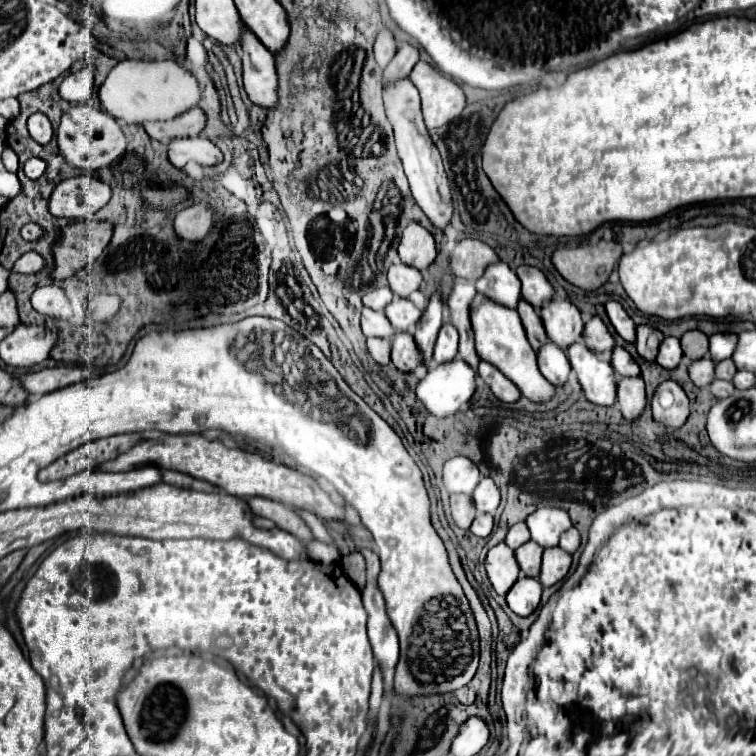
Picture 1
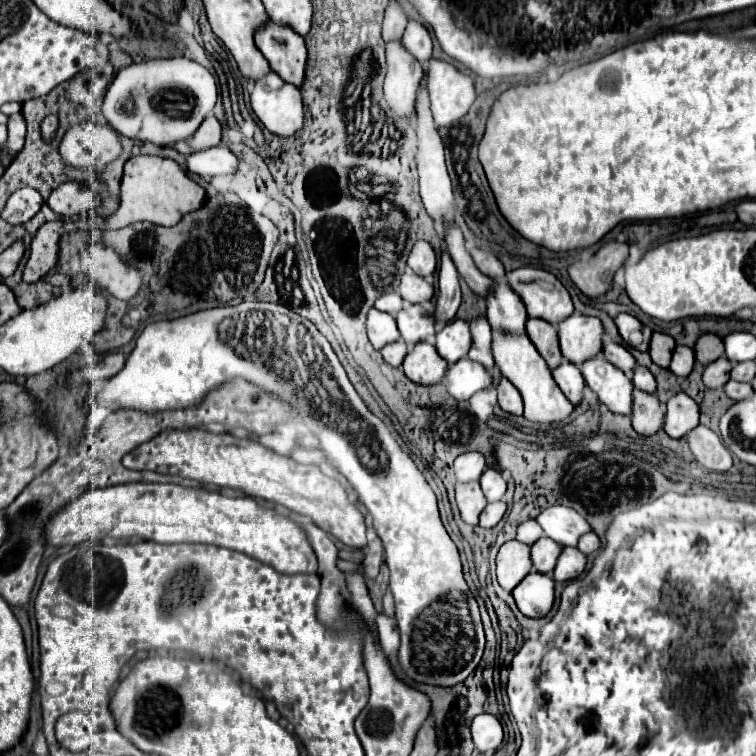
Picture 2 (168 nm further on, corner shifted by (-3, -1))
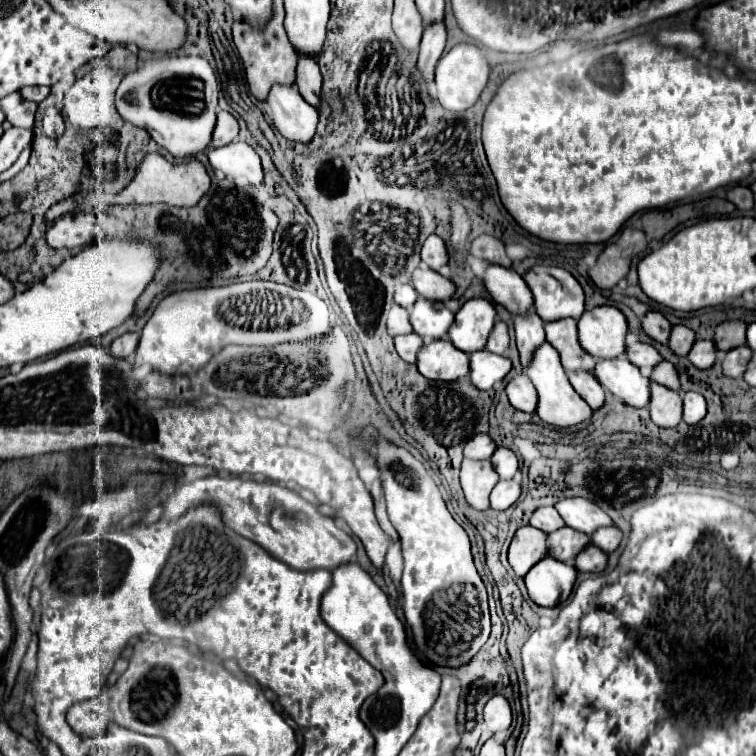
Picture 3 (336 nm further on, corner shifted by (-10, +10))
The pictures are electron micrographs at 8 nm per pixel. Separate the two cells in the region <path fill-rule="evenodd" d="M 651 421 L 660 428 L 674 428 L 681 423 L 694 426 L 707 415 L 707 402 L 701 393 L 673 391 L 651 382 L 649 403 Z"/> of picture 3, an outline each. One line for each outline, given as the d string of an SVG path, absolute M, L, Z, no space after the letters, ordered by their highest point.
M651 382L649 403L651 421L660 428L674 428L683 423L682 392Z
M687 391L683 396L683 423L694 426L707 415L707 402L701 393Z

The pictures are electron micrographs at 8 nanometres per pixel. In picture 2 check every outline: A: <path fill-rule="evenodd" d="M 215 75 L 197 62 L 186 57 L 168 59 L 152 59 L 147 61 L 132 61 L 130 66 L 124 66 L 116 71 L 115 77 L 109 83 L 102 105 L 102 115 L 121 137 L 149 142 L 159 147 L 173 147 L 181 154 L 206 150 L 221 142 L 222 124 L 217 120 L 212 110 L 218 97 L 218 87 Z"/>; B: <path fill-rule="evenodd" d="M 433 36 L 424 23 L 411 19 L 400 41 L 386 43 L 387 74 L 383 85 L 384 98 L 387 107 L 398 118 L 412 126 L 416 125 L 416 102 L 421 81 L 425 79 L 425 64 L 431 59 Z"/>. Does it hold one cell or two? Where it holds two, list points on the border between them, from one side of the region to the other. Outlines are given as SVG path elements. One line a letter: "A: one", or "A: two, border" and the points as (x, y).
A: two, border (211, 112), (191, 135), (172, 142), (168, 146)
B: two, border (400, 40), (400, 43), (424, 64)

